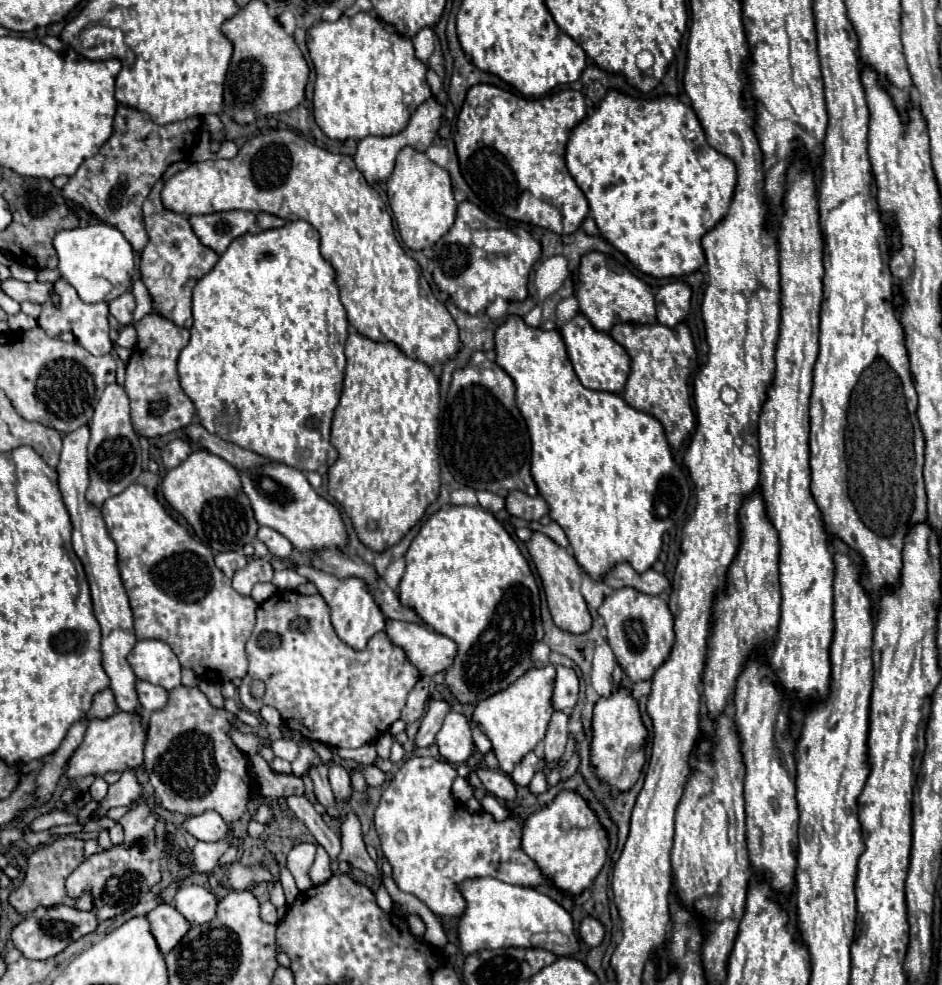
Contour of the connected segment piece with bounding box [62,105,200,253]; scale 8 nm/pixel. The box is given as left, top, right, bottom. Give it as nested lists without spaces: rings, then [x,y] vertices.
[[[118,105],[112,137],[100,147],[98,155],[88,159],[70,177],[70,181],[62,189],[62,195],[92,213],[98,221],[122,231],[132,249],[136,253],[142,253],[148,243],[142,219],[142,203],[164,173],[164,169],[188,157],[190,149],[198,141],[198,133],[200,117],[190,117],[186,121],[176,121],[168,125],[156,125],[146,113]]]

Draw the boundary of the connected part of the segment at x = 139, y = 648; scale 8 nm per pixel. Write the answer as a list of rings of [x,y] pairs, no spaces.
[[[138,641],[128,655],[138,679],[172,689],[180,685],[180,661],[164,641]]]

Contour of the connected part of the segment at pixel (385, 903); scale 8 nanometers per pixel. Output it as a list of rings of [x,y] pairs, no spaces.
[[[383,883],[379,885],[375,892],[376,902],[379,907],[385,912],[391,912],[393,908],[393,903],[391,897],[388,895]]]

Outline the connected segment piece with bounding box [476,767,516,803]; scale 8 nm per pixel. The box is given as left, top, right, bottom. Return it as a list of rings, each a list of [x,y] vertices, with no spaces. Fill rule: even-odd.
[[[486,767],[478,769],[476,773],[478,773],[484,789],[486,789],[488,793],[492,793],[494,797],[498,797],[498,799],[502,799],[502,801],[506,801],[506,803],[516,799],[516,787],[514,787],[514,783],[512,783],[512,779],[510,779],[508,775],[500,773],[500,771],[498,771],[498,773],[496,773],[496,771],[490,771],[490,769],[486,769]]]

